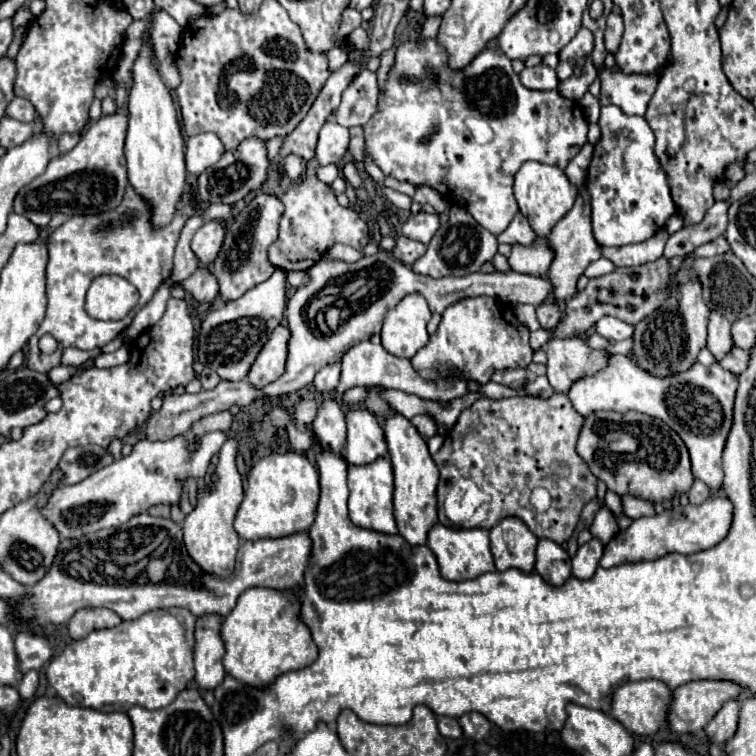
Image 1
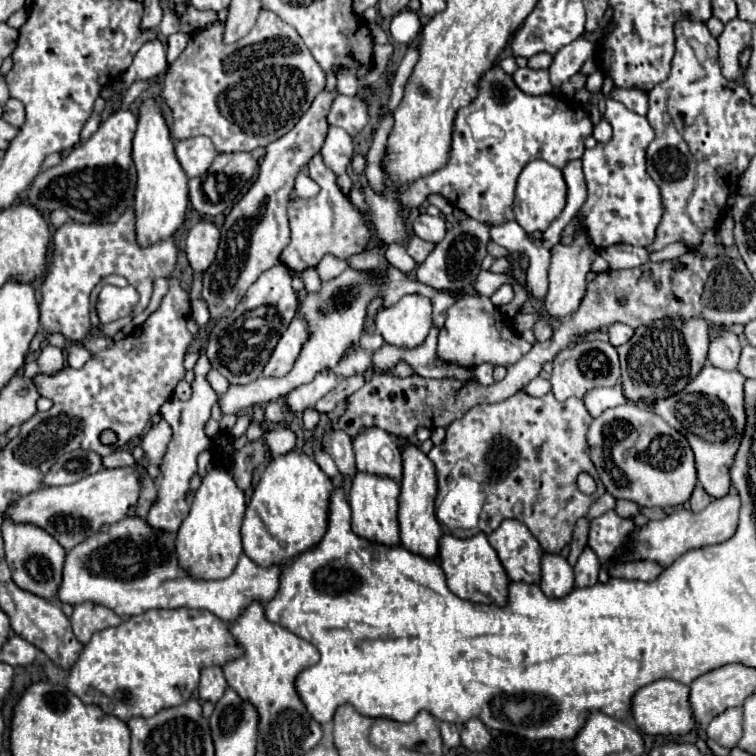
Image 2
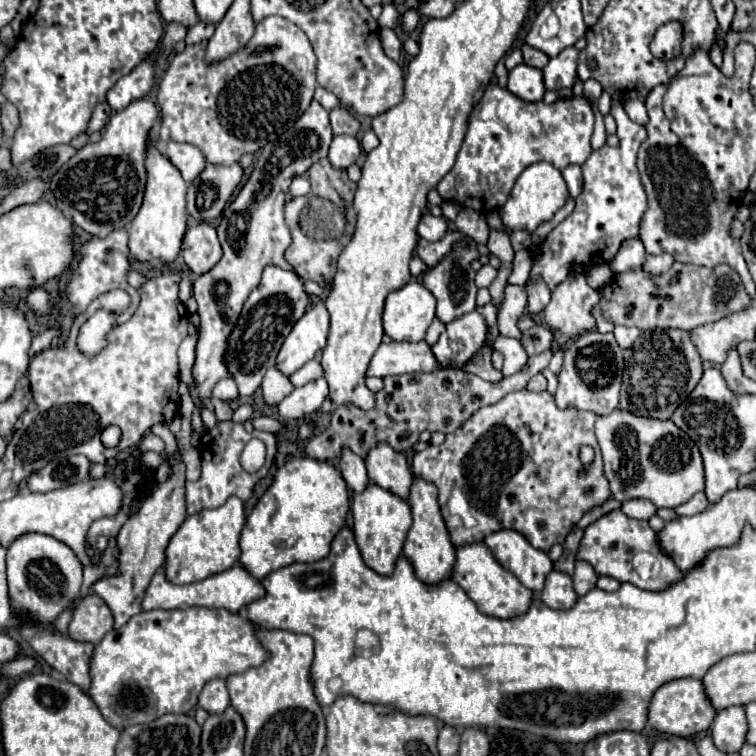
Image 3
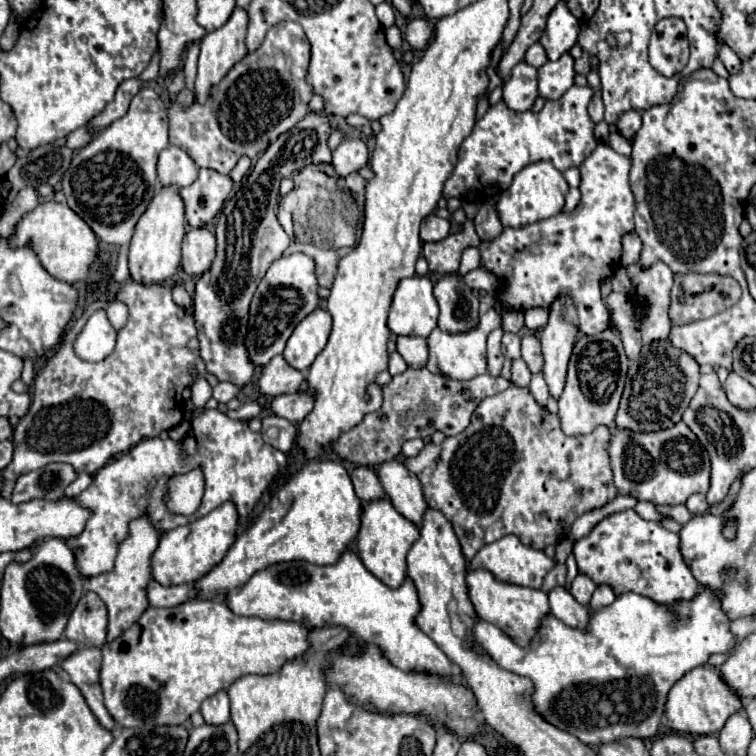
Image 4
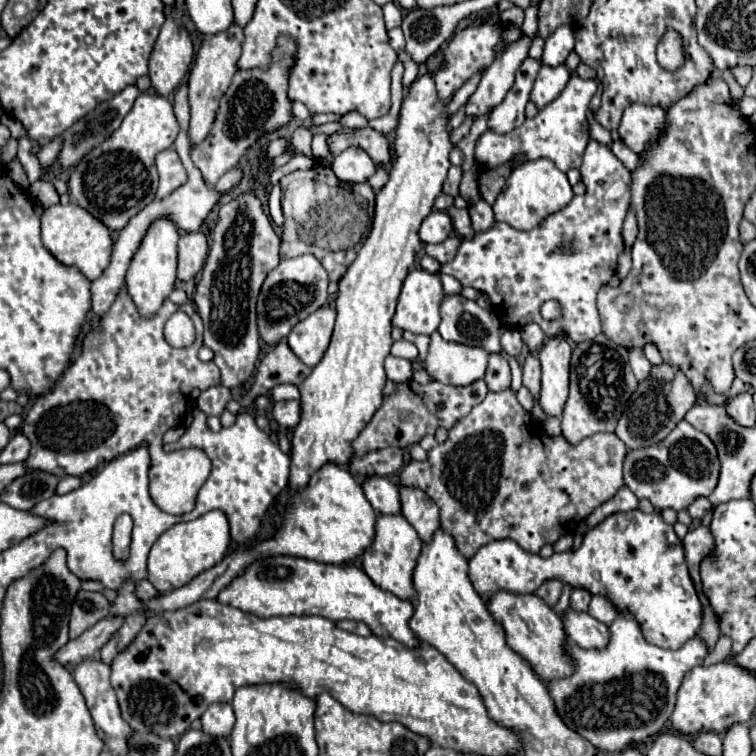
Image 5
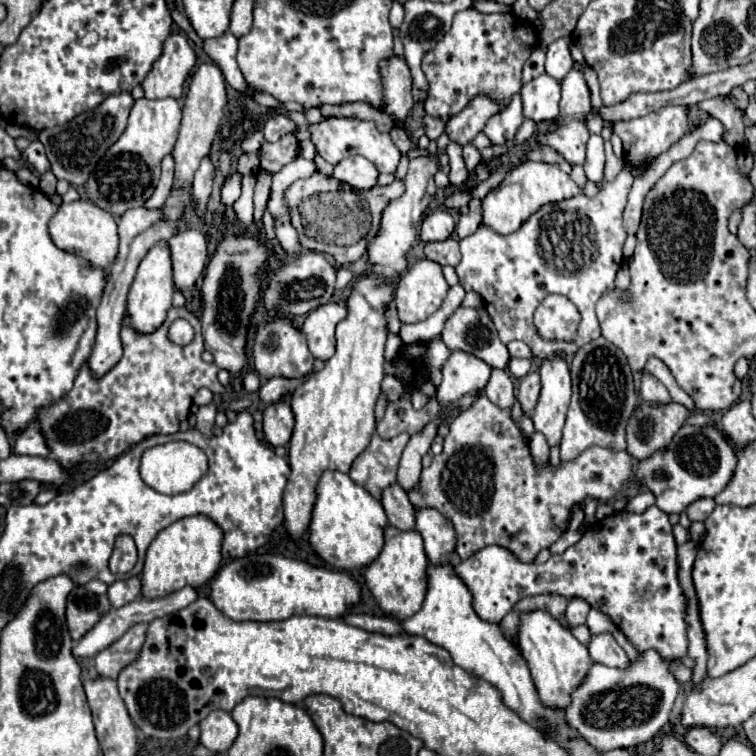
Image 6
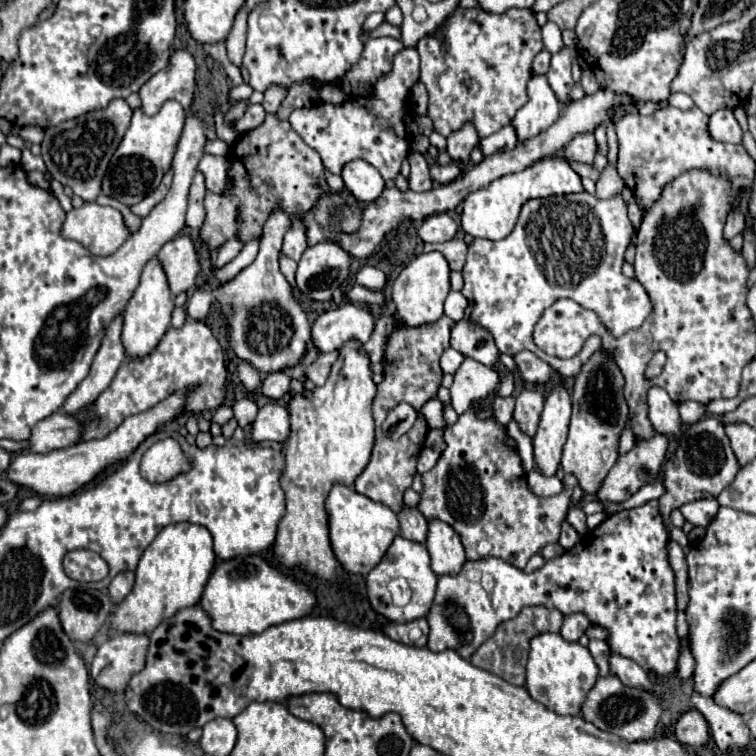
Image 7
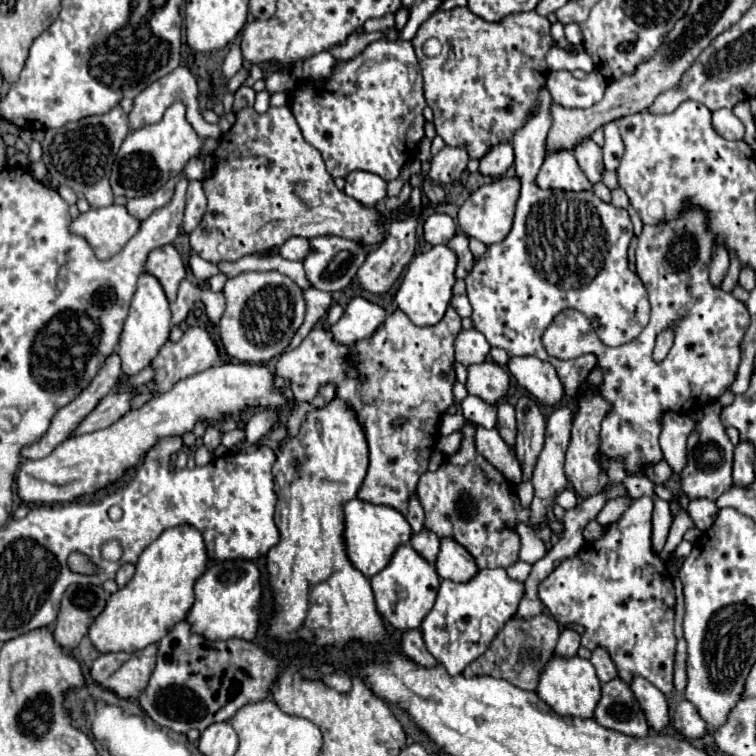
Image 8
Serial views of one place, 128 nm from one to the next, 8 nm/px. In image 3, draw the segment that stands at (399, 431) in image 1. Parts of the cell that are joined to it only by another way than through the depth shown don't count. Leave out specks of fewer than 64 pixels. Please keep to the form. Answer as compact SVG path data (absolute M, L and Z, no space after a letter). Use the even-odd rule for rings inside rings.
M414 478L414 486L410 490L408 502L410 502L414 524L412 524L410 532L408 532L408 538L404 542L404 552L402 554L410 560L414 572L416 572L416 578L420 582L434 586L434 584L440 584L444 580L450 580L452 572L454 572L454 564L456 564L456 548L450 542L444 518L440 514L436 486Z

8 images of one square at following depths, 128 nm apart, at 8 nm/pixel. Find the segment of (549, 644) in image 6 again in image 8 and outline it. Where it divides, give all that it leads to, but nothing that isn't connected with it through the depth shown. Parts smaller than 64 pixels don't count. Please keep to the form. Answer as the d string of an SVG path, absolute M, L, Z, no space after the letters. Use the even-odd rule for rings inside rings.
M552 656L552 660L546 664L546 670L540 678L538 684L538 696L552 706L558 714L568 714L574 718L594 718L594 710L596 704L600 702L600 680L596 676L596 670L592 666L590 660L582 660L578 656L574 658L560 658L560 656Z

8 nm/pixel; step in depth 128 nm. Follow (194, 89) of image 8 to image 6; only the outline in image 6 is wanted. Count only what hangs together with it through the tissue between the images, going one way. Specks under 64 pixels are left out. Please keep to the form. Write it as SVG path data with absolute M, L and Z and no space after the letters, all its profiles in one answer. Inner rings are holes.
M170 34L164 52L142 82L146 98L180 98L188 74L196 64L196 52L182 34Z

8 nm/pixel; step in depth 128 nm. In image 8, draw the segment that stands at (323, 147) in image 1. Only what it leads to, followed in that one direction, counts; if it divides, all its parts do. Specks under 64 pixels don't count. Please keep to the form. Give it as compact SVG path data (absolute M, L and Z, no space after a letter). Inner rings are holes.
M350 172L344 192L366 206L374 206L386 198L386 182L372 172Z

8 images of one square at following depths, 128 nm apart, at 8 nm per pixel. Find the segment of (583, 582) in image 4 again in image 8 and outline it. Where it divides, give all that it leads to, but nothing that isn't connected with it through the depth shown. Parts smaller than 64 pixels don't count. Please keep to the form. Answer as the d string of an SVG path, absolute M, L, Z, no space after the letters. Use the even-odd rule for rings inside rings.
M564 630L556 644L556 654L562 658L574 658L580 648L580 634L574 630Z

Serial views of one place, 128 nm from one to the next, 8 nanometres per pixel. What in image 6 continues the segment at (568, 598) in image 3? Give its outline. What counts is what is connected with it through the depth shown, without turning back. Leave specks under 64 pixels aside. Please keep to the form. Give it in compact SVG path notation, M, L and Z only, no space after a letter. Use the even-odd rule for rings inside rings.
M610 632L600 634L600 636L592 636L592 640L588 644L588 652L590 652L592 660L598 664L606 664L612 668L628 668L630 666L630 658L616 644L616 640L612 638Z

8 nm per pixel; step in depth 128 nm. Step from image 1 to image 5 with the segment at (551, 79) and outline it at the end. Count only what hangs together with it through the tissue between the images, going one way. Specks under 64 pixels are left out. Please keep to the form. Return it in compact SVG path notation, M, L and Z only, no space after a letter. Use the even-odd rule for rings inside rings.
M526 58L522 66L516 72L516 82L506 94L504 102L492 110L488 116L488 128L494 130L496 134L508 134L514 128L518 128L524 120L524 106L528 104L528 94L532 90L532 84L542 68L542 62L536 58Z

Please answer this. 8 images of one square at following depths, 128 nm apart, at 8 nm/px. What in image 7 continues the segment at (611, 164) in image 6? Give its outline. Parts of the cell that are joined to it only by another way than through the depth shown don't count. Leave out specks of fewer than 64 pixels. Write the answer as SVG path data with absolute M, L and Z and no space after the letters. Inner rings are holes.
M608 164L608 166L604 168L600 180L596 182L596 196L598 196L598 198L612 198L612 196L620 194L622 188L624 188L624 182L620 180L616 168Z

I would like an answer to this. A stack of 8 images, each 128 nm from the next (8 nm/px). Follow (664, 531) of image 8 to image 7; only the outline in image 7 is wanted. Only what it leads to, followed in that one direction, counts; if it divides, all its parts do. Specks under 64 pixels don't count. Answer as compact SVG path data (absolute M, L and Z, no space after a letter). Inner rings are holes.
M704 416L700 422L688 426L676 444L672 458L664 464L666 494L660 496L658 510L662 514L666 530L670 532L670 512L674 508L680 508L686 502L694 502L700 498L718 498L718 494L728 484L732 484L738 470L740 466L730 448L730 440L716 416Z

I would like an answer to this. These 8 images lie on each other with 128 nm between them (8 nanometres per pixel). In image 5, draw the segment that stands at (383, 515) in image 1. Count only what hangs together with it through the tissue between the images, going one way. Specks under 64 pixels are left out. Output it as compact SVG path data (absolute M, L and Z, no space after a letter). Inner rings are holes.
M402 514L394 516L378 516L376 522L376 538L372 546L368 546L362 554L362 566L368 578L382 590L392 592L400 600L414 602L416 600L416 590L412 582L412 574L418 562L422 550L422 540L418 538L418 532L408 524L408 520Z

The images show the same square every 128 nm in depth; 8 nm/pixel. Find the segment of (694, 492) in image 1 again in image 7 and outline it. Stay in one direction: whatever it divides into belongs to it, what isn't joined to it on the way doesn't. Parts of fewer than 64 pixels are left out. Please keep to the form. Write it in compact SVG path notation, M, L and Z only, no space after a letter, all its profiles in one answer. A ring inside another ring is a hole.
M706 498L706 500L694 500L694 502L688 502L684 506L680 506L680 512L684 514L684 518L688 522L692 522L694 526L702 526L706 528L712 518L716 516L718 512L718 502L714 498Z

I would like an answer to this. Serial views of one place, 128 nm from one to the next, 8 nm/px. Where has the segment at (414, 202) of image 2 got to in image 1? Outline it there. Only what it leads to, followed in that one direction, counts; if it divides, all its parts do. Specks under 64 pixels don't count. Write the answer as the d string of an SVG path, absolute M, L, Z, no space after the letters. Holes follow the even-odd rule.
M436 40L424 44L404 42L396 50L396 64L388 76L386 92L378 100L378 112L364 126L366 150L380 166L384 176L406 180L414 186L428 184L438 190L450 204L458 204L468 210L474 220L492 234L500 234L508 228L518 214L518 204L512 192L514 174L526 160L554 164L566 168L566 164L580 152L586 142L588 122L574 100L558 94L558 90L538 92L520 84L518 74L512 70L510 60L494 50L486 48L464 70L450 70L448 56Z

